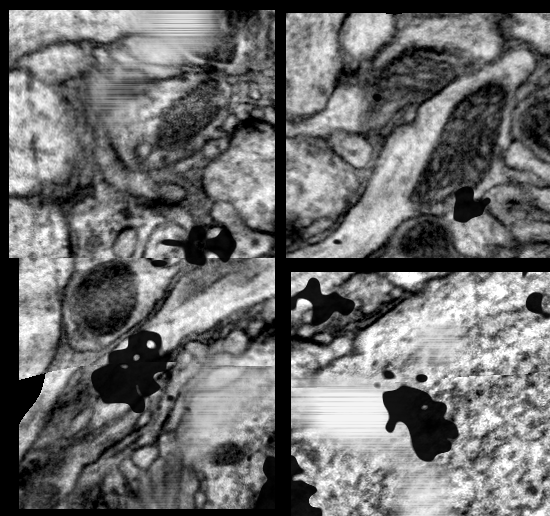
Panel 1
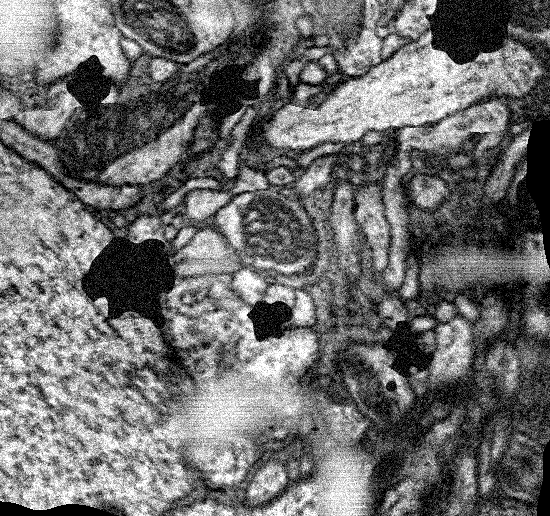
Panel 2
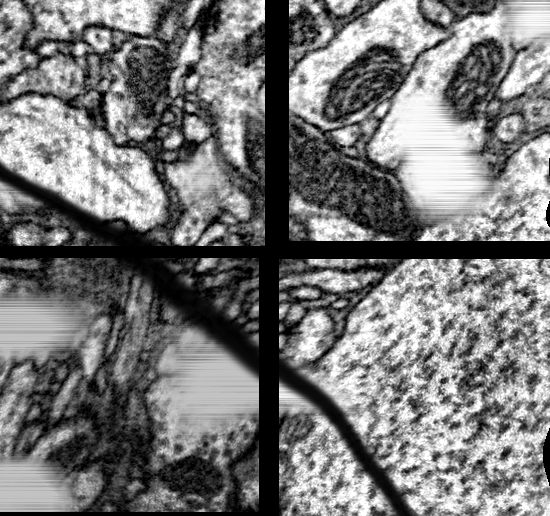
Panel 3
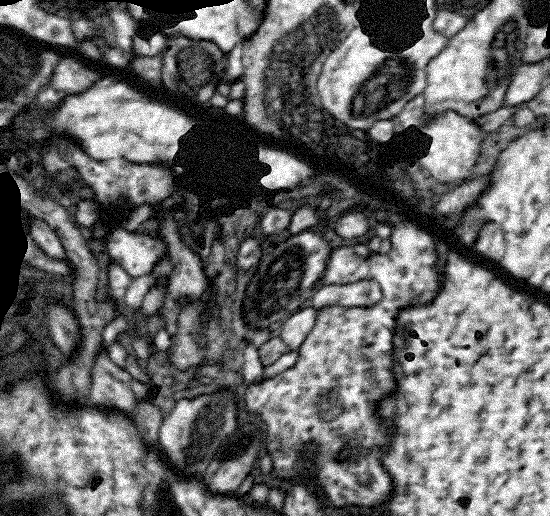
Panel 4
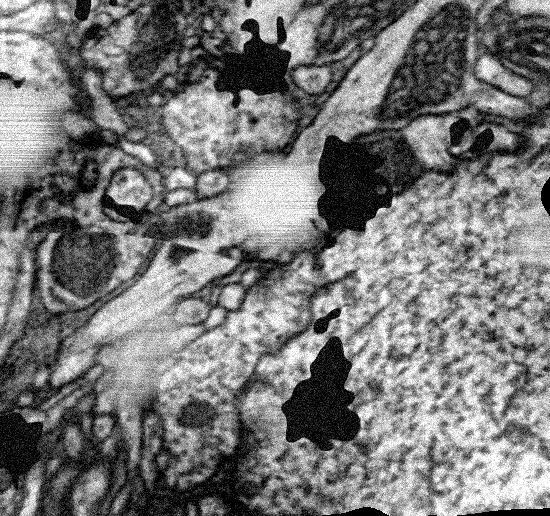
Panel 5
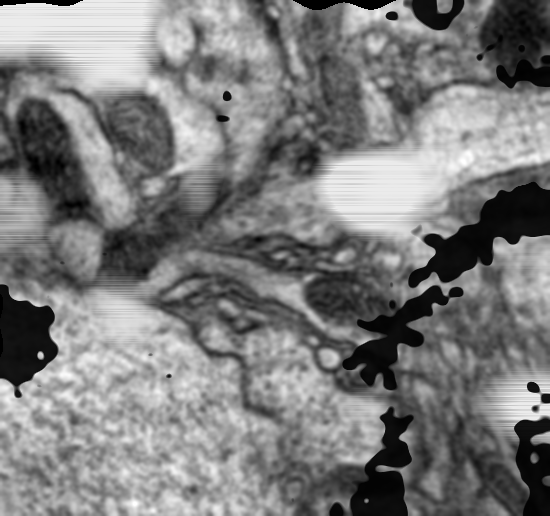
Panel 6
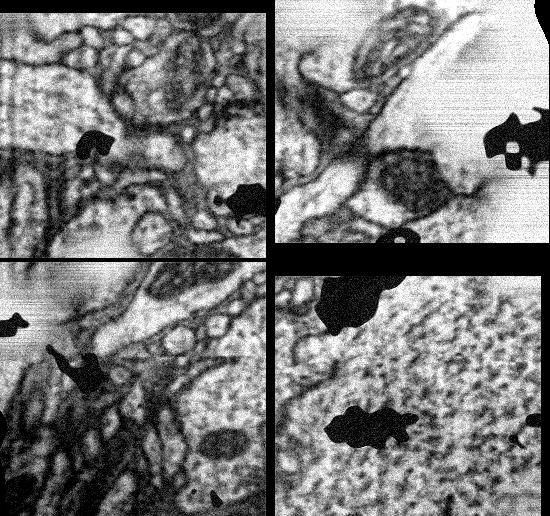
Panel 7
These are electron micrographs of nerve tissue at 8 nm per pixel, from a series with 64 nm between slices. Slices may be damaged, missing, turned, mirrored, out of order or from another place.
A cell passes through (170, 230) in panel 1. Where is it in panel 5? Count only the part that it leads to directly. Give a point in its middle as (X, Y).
(128, 193)

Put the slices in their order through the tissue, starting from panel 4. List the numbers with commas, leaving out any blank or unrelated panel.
4, 2, 3, 6, 7, 5, 1

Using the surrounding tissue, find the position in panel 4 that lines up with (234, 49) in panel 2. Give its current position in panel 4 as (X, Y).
(312, 117)

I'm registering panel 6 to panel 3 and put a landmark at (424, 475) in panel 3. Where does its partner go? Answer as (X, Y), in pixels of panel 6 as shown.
(113, 496)

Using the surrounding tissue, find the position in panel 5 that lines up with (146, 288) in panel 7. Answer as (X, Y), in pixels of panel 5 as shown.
(159, 262)

